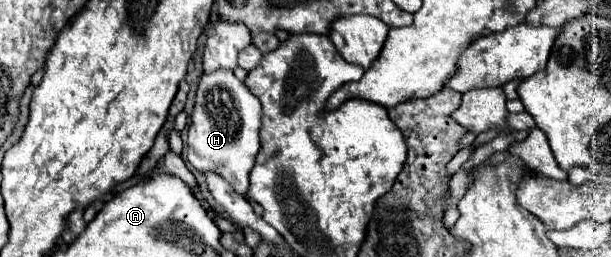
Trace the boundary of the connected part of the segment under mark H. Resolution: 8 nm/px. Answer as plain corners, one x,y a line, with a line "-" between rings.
220,69
212,75
202,75
196,105
190,115
192,125
188,129
188,163
200,173
222,175
240,195
246,195
250,185
250,169
260,149
260,101
246,89
246,85
234,77
232,71

